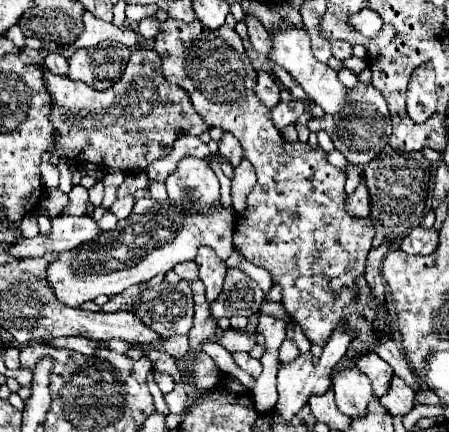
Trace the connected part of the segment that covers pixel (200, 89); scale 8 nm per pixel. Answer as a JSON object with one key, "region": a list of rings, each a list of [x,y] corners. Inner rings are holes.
{"region":[[[167,19],[161,27],[161,33],[155,37],[155,51],[161,57],[165,79],[175,85],[181,85],[189,93],[193,105],[197,107],[197,113],[205,117],[209,127],[221,127],[223,131],[233,133],[241,141],[245,157],[253,163],[257,171],[257,183],[247,197],[247,211],[237,219],[235,225],[233,247],[247,261],[271,273],[273,283],[281,287],[287,313],[297,325],[301,325],[303,333],[311,343],[323,347],[333,335],[335,327],[345,327],[355,333],[345,353],[347,365],[355,363],[355,359],[361,355],[373,353],[373,347],[379,345],[383,335],[393,335],[395,319],[391,317],[389,303],[379,303],[363,277],[365,259],[375,237],[375,225],[371,217],[361,219],[345,211],[347,193],[343,187],[347,175],[327,161],[327,153],[321,147],[311,149],[309,143],[289,143],[281,137],[277,127],[271,123],[269,109],[265,109],[265,105],[257,101],[257,95],[253,91],[257,83],[257,73],[249,57],[245,55],[241,37],[229,25],[211,31],[209,27],[201,25],[201,21],[181,25],[177,21]],[[375,315],[385,319],[383,331],[375,331]]]}

